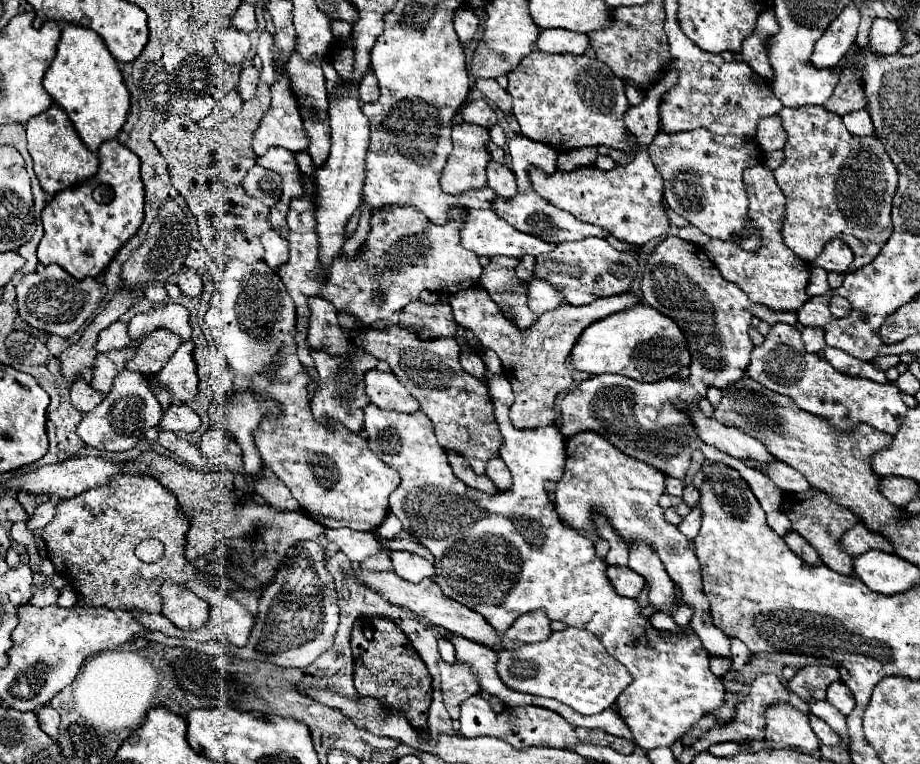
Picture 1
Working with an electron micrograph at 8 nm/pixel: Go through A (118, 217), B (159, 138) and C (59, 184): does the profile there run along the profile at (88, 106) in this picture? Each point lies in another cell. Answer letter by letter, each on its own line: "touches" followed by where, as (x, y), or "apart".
A: touches (103, 142)
B: apart
C: touches (74, 127)

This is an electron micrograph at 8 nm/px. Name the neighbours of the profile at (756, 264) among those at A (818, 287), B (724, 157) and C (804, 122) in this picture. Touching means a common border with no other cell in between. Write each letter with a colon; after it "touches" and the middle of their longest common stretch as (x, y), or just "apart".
A: touches (807, 282)
B: touches (747, 206)
C: touches (783, 219)

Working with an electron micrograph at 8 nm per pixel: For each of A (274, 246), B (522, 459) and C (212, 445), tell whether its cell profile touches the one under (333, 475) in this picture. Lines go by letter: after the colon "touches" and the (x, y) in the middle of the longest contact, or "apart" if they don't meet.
A: touches (268, 265)
B: touches (384, 464)
C: apart

